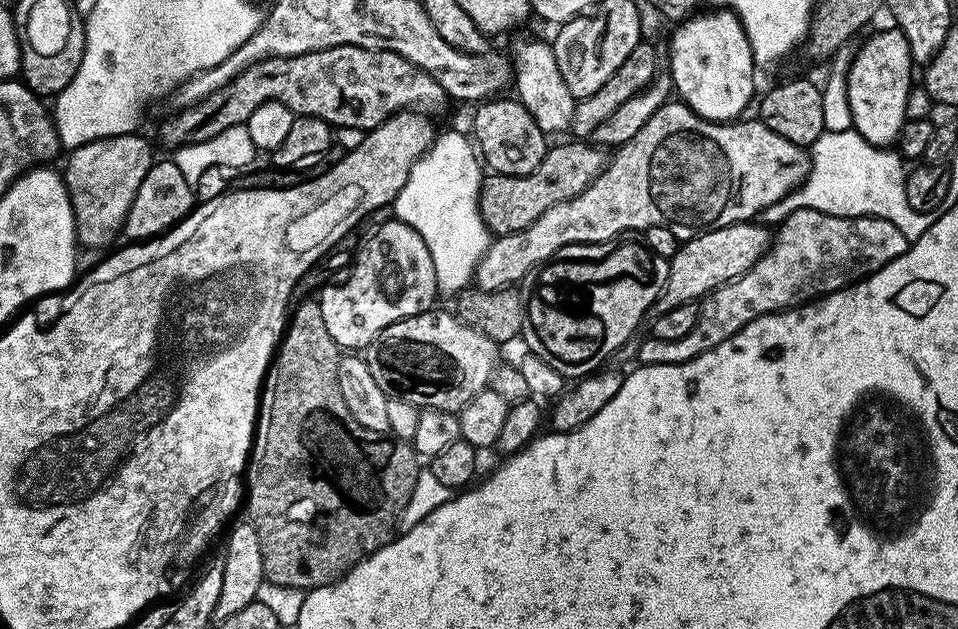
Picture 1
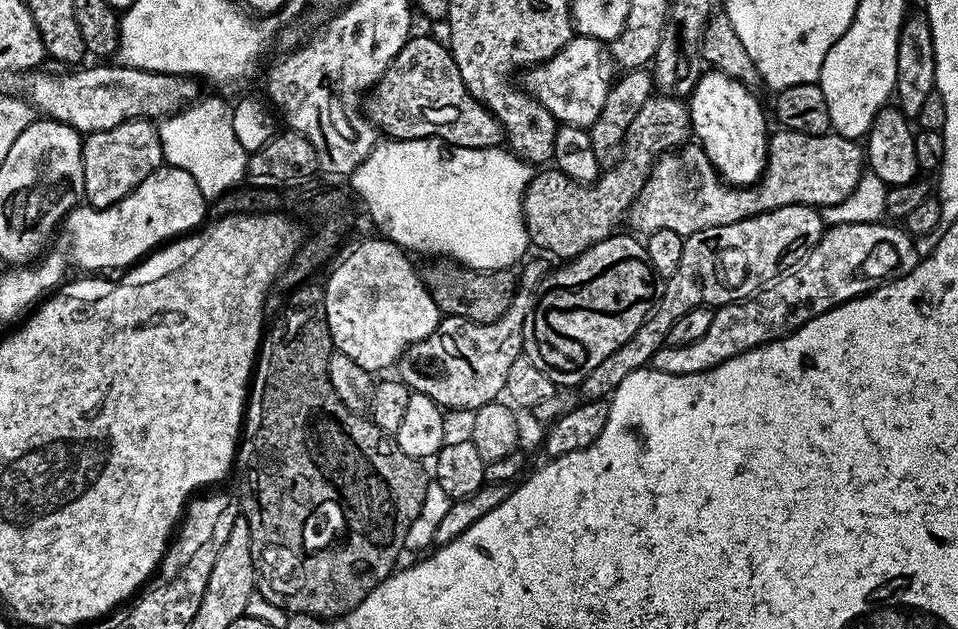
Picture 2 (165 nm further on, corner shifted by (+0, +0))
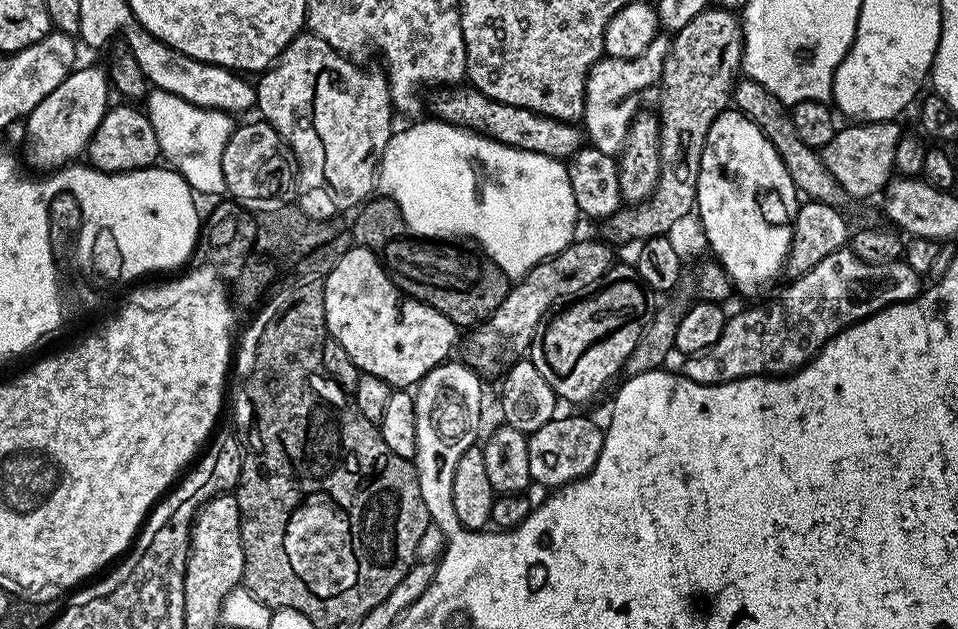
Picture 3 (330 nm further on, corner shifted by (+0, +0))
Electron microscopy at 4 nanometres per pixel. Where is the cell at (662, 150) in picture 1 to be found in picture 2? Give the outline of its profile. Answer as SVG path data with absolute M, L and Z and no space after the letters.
M776 130L768 141L768 165L764 167L764 175L755 186L729 186L704 153L703 147L696 142L688 142L683 146L664 153L646 178L636 201L628 209L627 223L632 223L640 234L654 230L674 230L686 237L698 230L706 230L710 226L726 226L730 222L744 220L748 216L757 216L760 212L769 212L778 206L791 204L811 204L819 209L842 202L859 184L866 172L866 152L857 141L829 134L798 134L787 130Z

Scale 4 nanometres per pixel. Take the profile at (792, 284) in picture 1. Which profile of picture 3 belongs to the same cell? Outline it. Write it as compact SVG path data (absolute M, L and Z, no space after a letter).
M847 247L822 258L814 270L795 277L773 300L752 304L727 317L724 329L707 352L683 361L683 375L699 384L725 384L747 376L783 377L809 364L842 330L865 320L888 304L901 304L919 296L921 273L910 270L902 258L892 260L886 271L862 262Z

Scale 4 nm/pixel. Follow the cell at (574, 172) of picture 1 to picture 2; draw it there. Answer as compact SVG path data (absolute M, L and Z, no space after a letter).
M653 94L646 106L638 110L634 122L630 122L624 143L618 149L620 157L609 172L601 171L592 183L580 183L557 170L537 171L524 191L524 225L531 247L549 252L544 253L549 257L571 258L613 235L636 201L652 165L664 153L681 147L689 136L687 103L674 96Z

